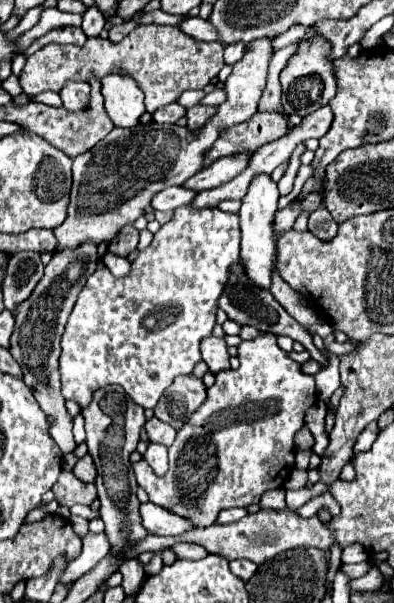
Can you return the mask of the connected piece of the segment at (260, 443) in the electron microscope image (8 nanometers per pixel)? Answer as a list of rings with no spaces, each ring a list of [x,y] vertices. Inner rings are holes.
[[[264,332],[262,336],[242,342],[238,346],[238,370],[226,370],[216,374],[216,382],[208,388],[206,402],[192,414],[173,444],[168,448],[169,471],[164,476],[156,476],[154,470],[144,462],[134,464],[136,482],[146,490],[152,504],[168,508],[176,516],[184,516],[196,528],[206,528],[216,522],[218,512],[234,506],[258,504],[266,490],[280,488],[294,468],[294,434],[304,426],[306,410],[316,402],[314,376],[300,370],[300,364],[290,360],[282,348],[276,344],[276,336]],[[184,449],[184,474],[176,474],[177,460]]]

